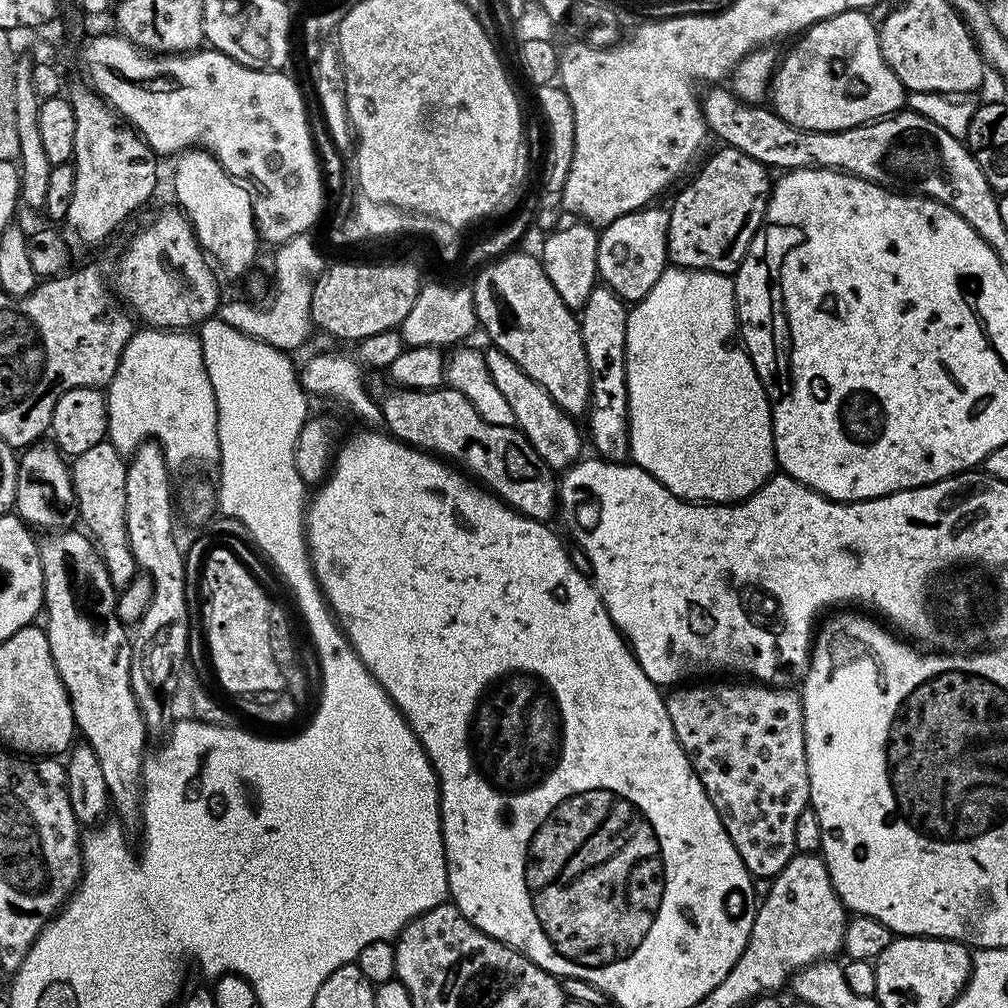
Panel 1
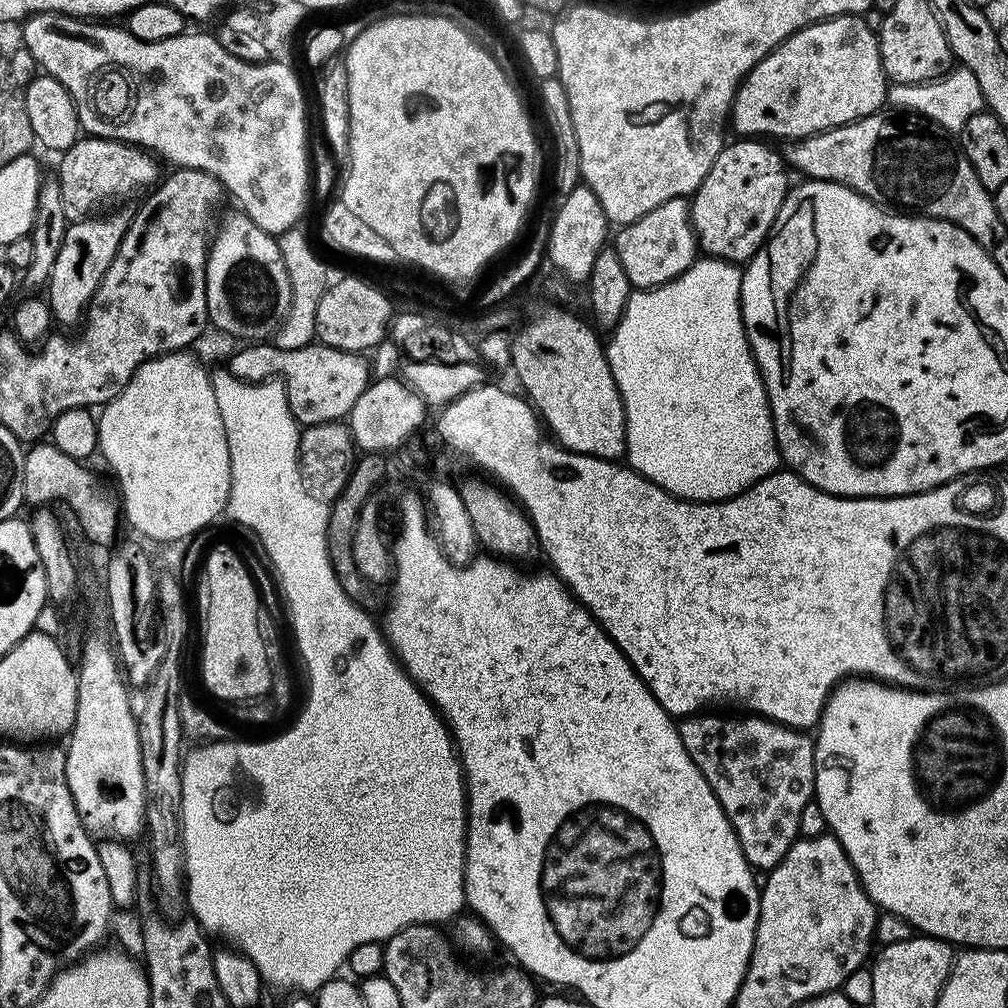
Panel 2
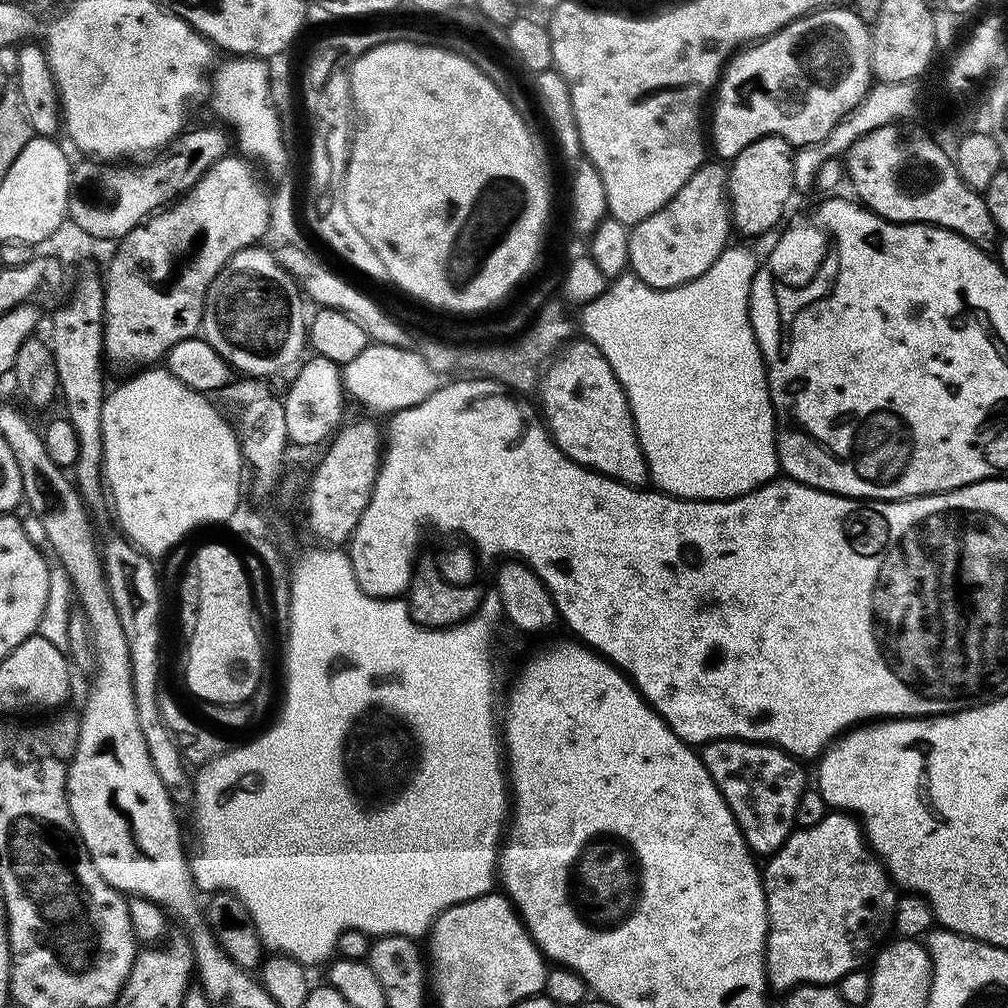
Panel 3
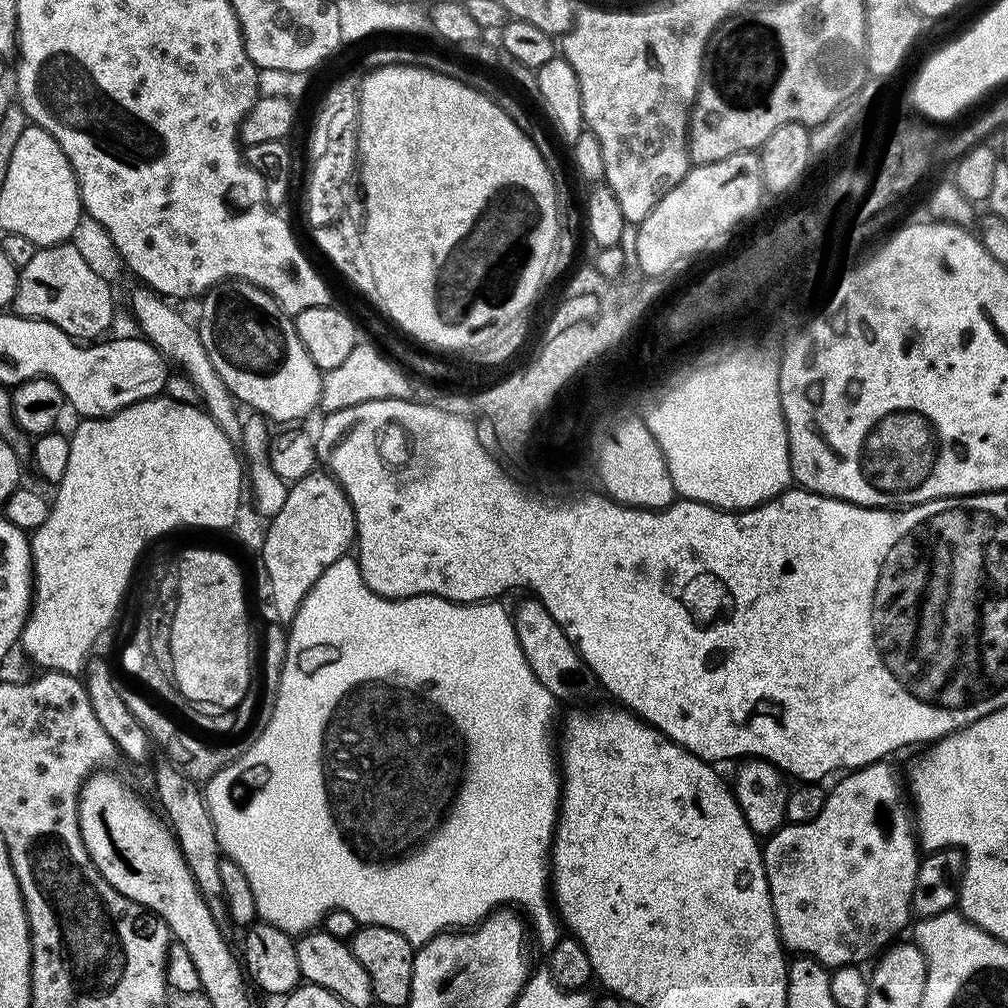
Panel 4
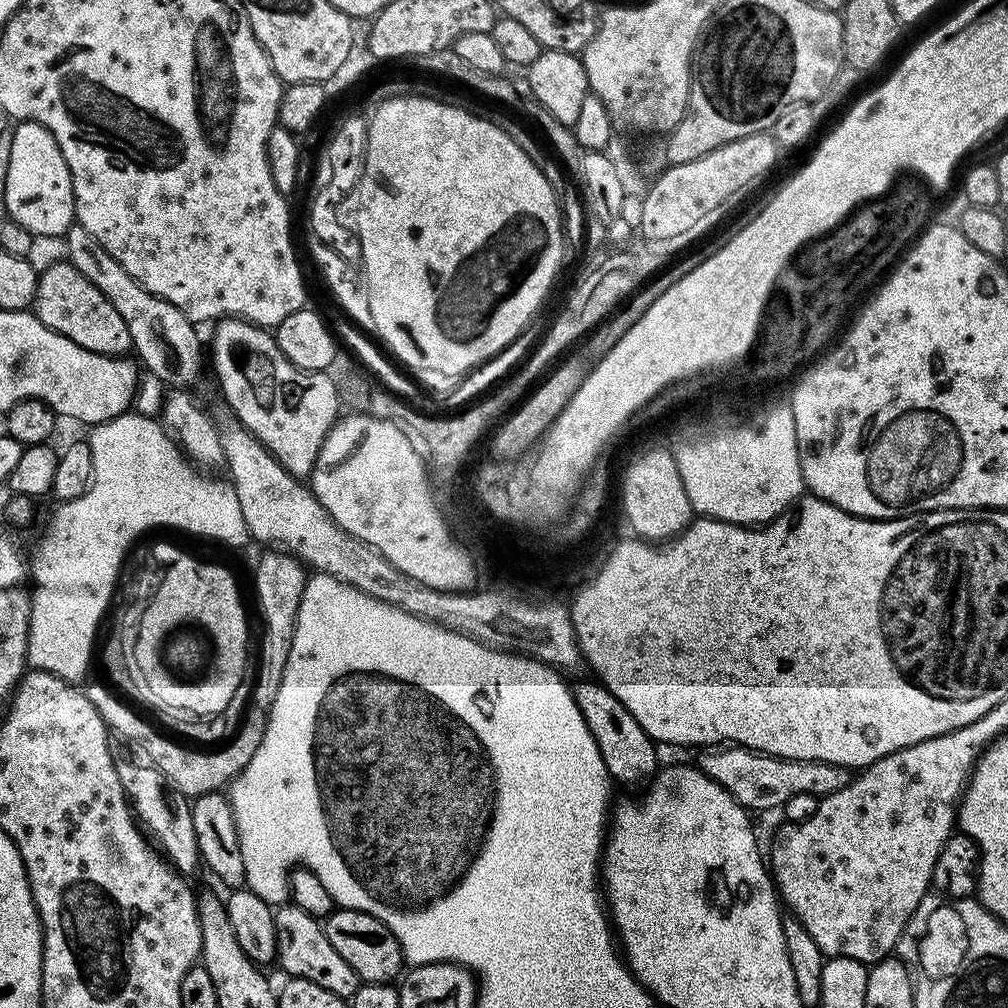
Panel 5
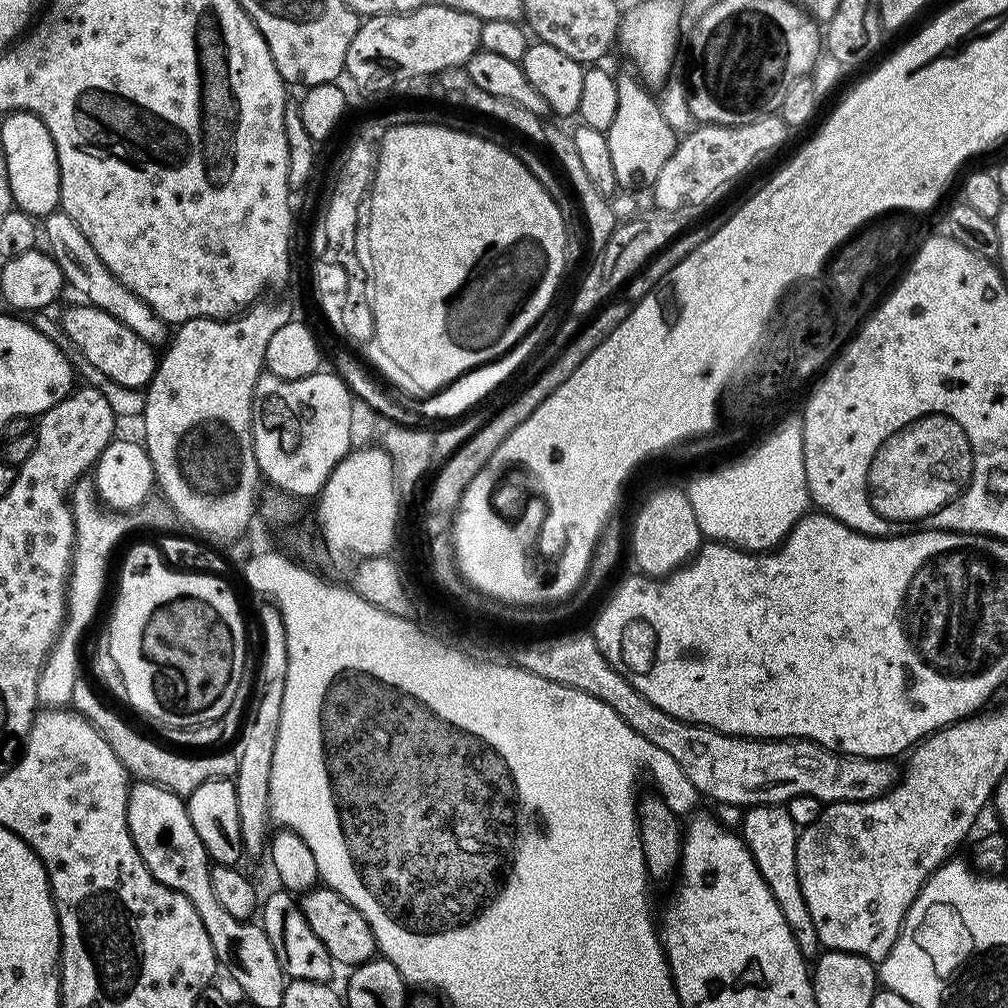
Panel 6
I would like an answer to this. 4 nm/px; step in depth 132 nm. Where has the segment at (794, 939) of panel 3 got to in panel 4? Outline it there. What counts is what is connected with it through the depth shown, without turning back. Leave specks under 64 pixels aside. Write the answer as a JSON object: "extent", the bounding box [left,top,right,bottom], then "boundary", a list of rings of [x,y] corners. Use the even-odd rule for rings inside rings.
{"extent":[762,762,922,970],"boundary":[[[877,762],[868,764],[865,768],[858,768],[841,775],[836,789],[831,789],[826,798],[826,806],[822,806],[822,814],[805,824],[785,823],[767,837],[762,844],[764,857],[764,873],[768,879],[768,893],[772,899],[772,909],[776,919],[776,929],[780,935],[780,942],[789,953],[810,956],[831,970],[841,968],[847,964],[863,965],[867,956],[875,957],[881,950],[889,947],[897,939],[896,936],[908,924],[908,916],[913,915],[912,895],[914,894],[914,878],[918,878],[918,866],[922,859],[922,849],[918,843],[918,833],[914,823],[914,812],[910,807],[906,788],[900,785],[900,776],[892,762]]]}

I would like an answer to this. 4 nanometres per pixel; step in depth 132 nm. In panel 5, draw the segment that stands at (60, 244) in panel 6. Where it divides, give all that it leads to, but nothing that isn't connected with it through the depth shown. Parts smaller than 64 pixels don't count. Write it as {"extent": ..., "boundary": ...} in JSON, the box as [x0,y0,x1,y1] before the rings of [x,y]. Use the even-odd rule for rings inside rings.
{"extent":[66,223,206,386],"boundary":[[[73,223],[66,233],[68,240],[67,263],[73,264],[78,274],[86,274],[106,298],[110,298],[110,306],[118,310],[119,316],[126,321],[126,330],[130,330],[130,338],[135,355],[140,355],[139,363],[149,368],[154,375],[168,386],[188,386],[188,383],[200,372],[200,367],[206,364],[206,356],[200,353],[200,336],[196,333],[197,325],[178,306],[166,302],[160,296],[150,294],[150,290],[143,288],[86,230],[82,225]]]}

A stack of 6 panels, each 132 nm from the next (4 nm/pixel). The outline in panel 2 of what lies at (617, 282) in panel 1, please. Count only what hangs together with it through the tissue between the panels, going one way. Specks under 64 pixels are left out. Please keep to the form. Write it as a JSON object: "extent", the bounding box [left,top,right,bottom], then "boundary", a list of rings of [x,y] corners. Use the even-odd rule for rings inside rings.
{"extent":[614,196,698,290],"boundary":[[[683,196],[670,198],[662,206],[654,206],[650,214],[642,214],[638,222],[630,222],[619,229],[614,241],[618,259],[630,278],[633,289],[647,290],[669,284],[698,258],[696,231],[692,229],[690,204]]]}

